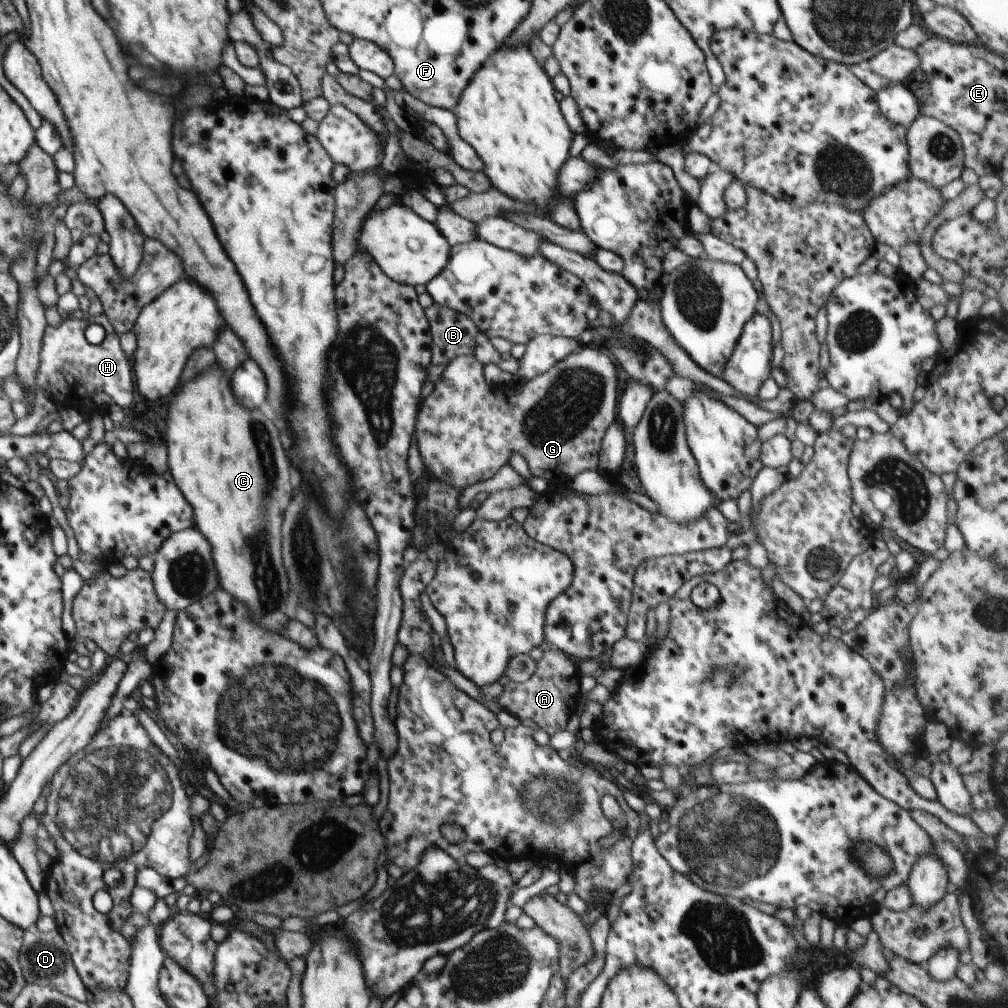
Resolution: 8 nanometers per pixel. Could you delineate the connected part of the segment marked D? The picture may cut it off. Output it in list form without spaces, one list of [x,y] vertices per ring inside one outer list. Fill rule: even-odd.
[[[34,925],[24,931],[23,938],[26,944],[21,950],[19,961],[25,981],[32,984],[36,983],[43,987],[55,988],[69,997],[86,1003],[89,989],[80,978],[72,958],[70,958],[63,936],[58,930],[42,932]]]

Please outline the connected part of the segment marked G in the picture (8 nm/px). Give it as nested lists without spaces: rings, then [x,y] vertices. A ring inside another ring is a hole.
[[[587,346],[516,388],[487,386],[483,364],[474,354],[459,356],[446,365],[431,394],[420,404],[415,424],[418,450],[425,468],[434,479],[460,491],[492,478],[504,464],[509,464],[512,454],[525,458],[533,476],[556,477],[558,473],[566,472],[573,478],[582,471],[596,471],[605,432],[618,418],[616,388],[616,364],[604,352]]]

